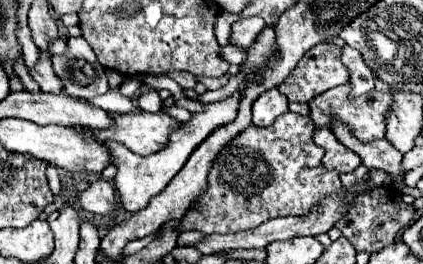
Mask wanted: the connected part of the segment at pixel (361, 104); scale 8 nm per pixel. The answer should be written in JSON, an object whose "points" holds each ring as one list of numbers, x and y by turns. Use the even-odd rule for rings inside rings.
{"points":[[347,83,343,87,335,87,331,91,325,91,323,95,315,97,309,105,311,105,311,119,317,127,329,127,329,119,337,117,343,123,347,123,353,131,353,135,367,143,367,141,375,141,375,139,383,139,385,137,385,125,387,125,387,111,391,106,391,95,389,93,377,93,371,91,371,95,363,95,359,99,351,99,347,95]]}

